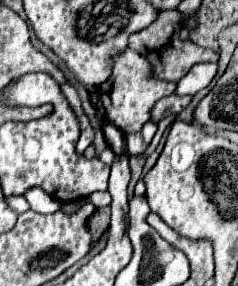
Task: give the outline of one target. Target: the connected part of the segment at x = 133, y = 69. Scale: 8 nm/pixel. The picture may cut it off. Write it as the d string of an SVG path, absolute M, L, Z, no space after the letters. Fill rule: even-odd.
M127 48L127 52L123 52L119 60L115 60L111 80L101 88L101 98L103 98L103 106L105 106L109 120L123 134L131 134L131 132L139 132L143 124L151 118L151 110L155 102L161 100L163 96L173 94L175 88L177 88L175 82L165 82L165 80L155 78L151 72L151 64L143 56L139 56L135 50Z

